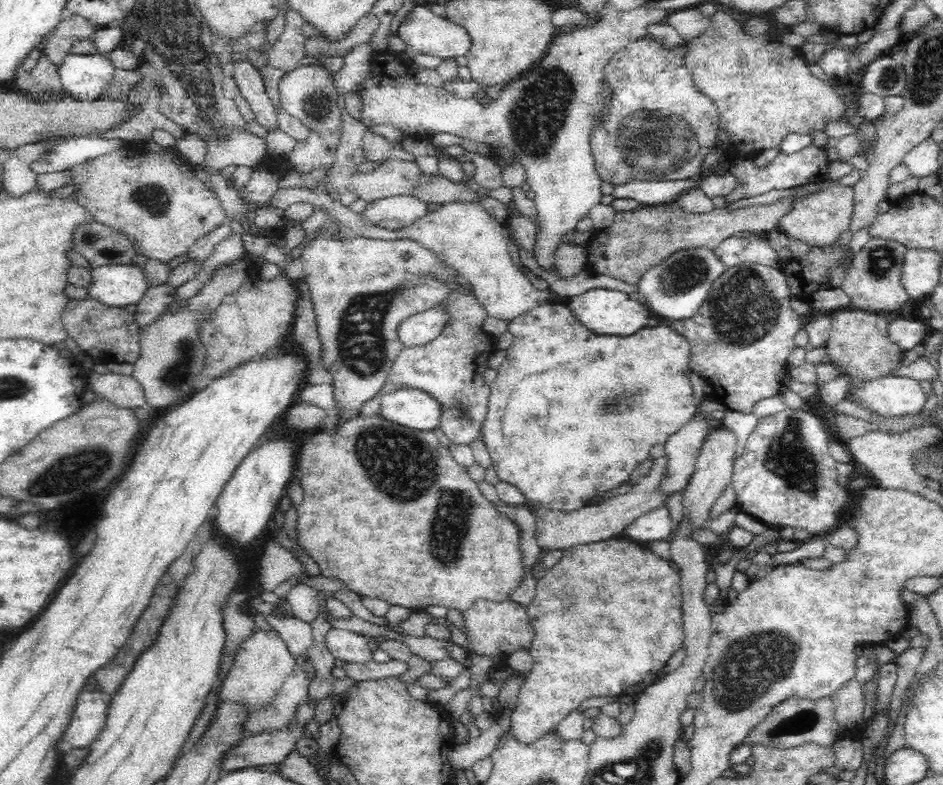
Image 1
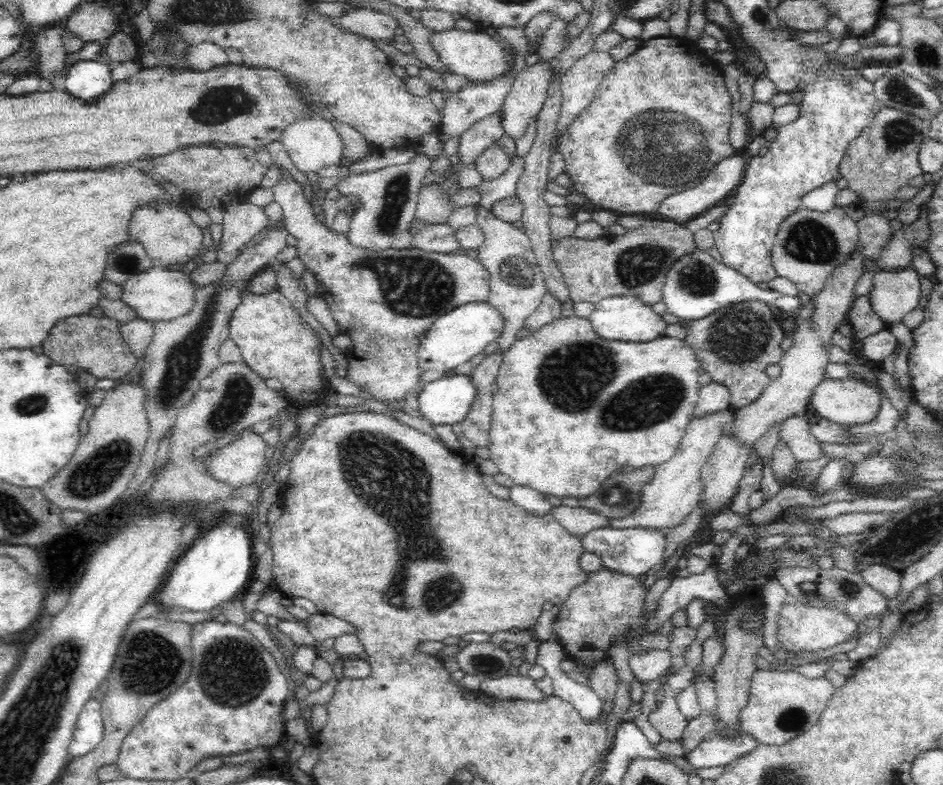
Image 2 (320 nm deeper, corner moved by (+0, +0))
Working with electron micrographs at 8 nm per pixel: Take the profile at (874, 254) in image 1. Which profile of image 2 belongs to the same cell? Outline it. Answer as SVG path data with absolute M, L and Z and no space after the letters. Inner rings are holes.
M871 288L866 294L854 298L846 320L854 327L854 342L860 342L864 337L889 327L872 307Z

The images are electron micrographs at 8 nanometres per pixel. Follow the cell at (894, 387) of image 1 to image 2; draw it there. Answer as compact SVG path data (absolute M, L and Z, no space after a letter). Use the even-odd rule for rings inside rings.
M823 380L816 386L810 397L810 403L814 410L824 418L838 422L848 427L852 425L868 424L872 422L882 407L883 394L876 388L876 383L869 383L864 380Z

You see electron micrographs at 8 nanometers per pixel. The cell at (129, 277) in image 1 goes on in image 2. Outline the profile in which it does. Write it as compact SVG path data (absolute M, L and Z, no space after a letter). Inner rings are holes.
M155 264L144 272L133 274L126 282L121 284L120 296L137 314L138 317L168 321L171 318L183 315L193 305L193 292L196 286L192 286L189 275L180 271L170 271L160 264Z

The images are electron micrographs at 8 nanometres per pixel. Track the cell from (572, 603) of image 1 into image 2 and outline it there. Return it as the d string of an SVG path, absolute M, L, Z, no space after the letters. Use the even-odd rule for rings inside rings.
M600 565L600 568L585 574L585 579L581 583L576 583L565 596L565 599L559 604L558 614L552 623L552 632L558 636L558 642L567 659L575 664L582 664L586 668L596 668L600 664L606 664L612 654L612 646L620 644L628 650L630 656L644 656L648 650L642 644L642 638L648 638L650 633L656 634L658 628L652 632L646 629L648 622L656 616L657 609L652 612L646 610L646 598L648 598L648 588L646 582L640 578L640 575L626 574L624 571L612 570L612 567Z

